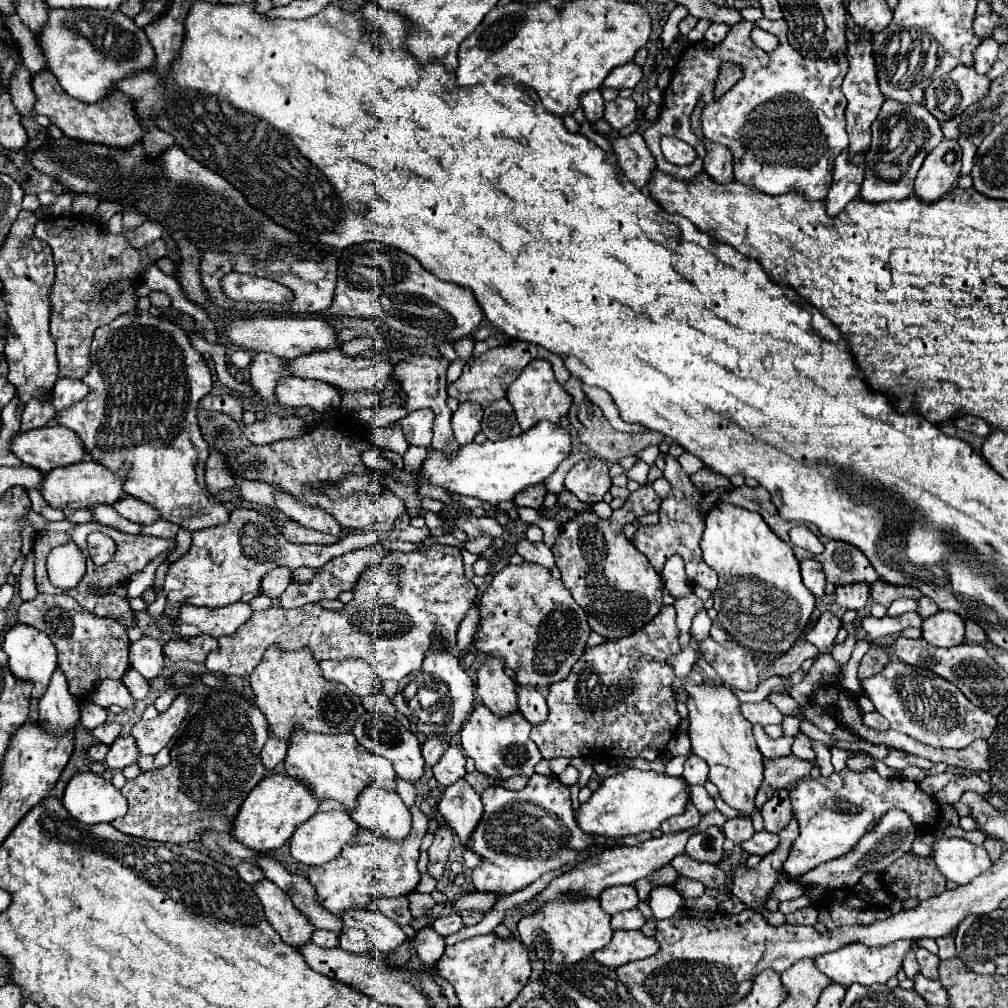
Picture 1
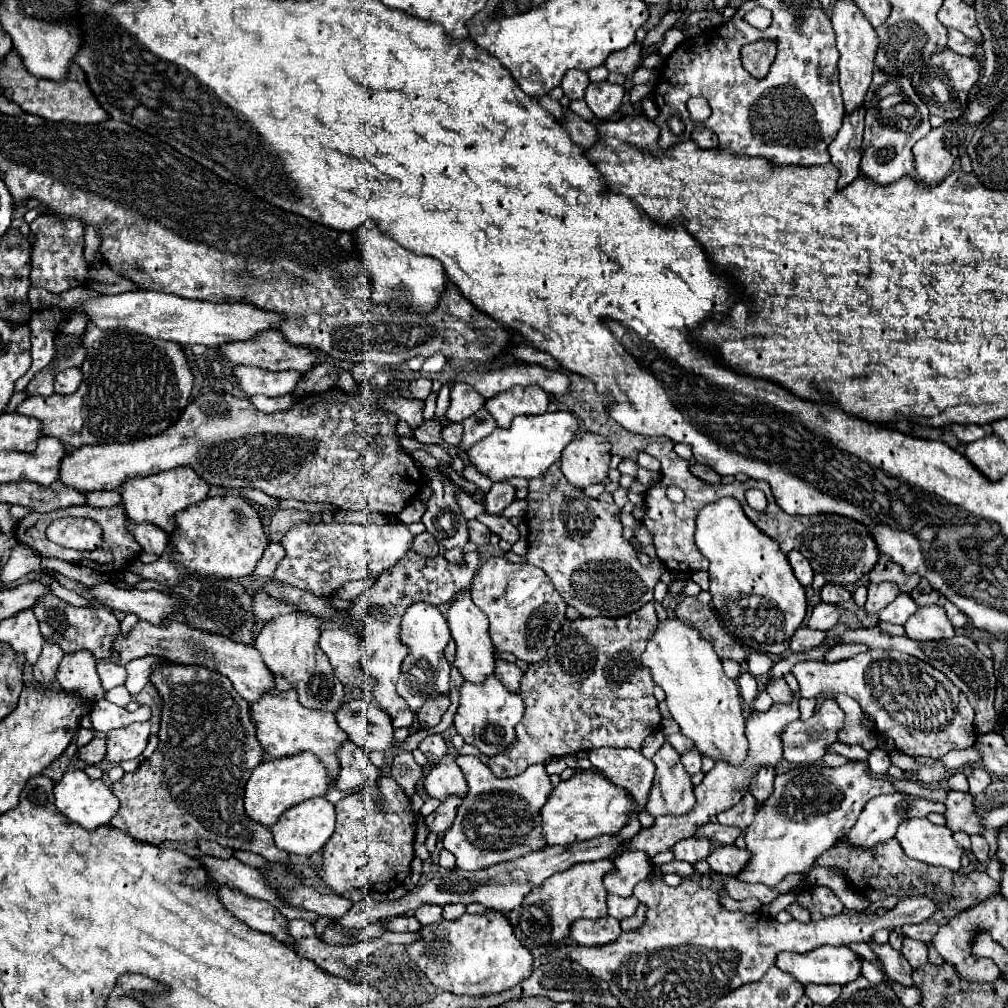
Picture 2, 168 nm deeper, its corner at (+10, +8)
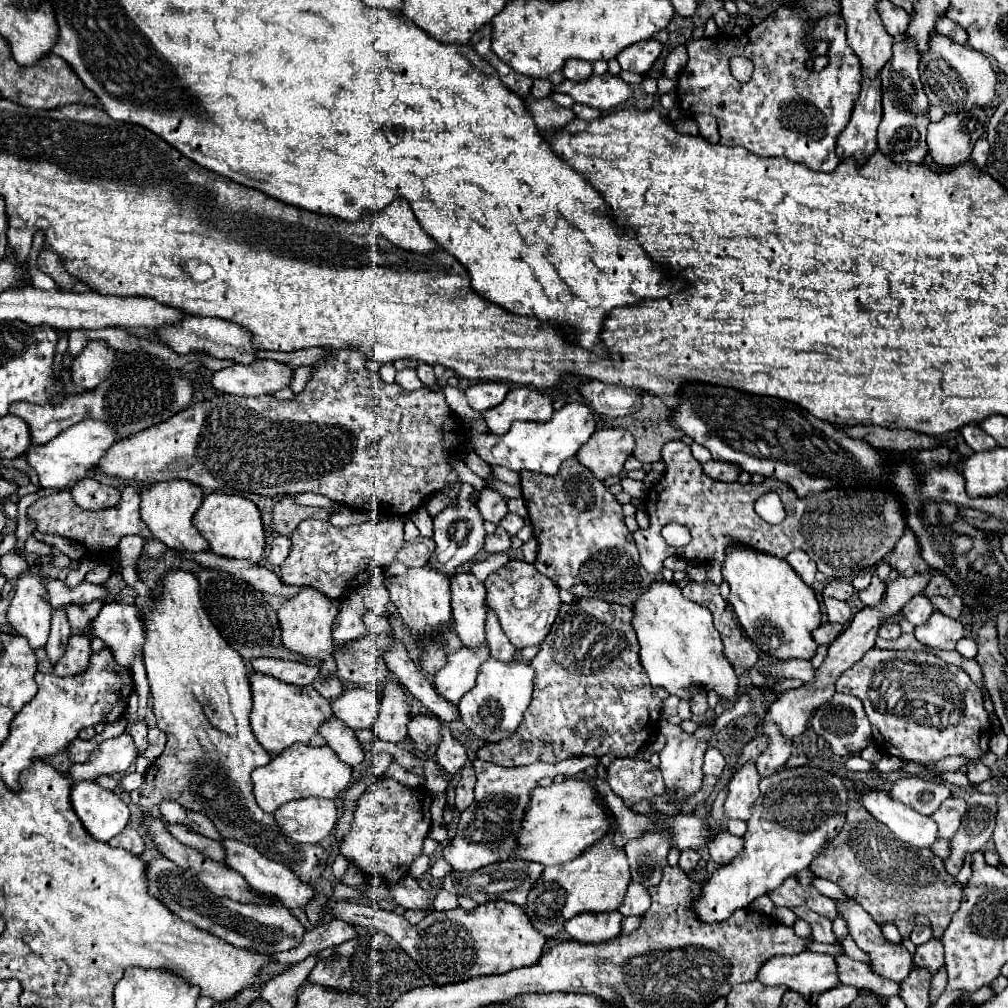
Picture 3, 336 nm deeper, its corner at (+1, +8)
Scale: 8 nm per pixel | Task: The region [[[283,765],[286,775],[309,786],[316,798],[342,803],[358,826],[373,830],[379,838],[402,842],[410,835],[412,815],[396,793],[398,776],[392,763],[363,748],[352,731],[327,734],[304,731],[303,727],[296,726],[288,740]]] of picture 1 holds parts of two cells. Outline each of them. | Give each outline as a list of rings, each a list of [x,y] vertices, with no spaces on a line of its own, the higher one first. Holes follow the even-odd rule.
[[[296,726],[288,740],[287,754],[283,762],[286,775],[299,779],[312,789],[319,800],[327,799],[342,803],[348,812],[358,805],[358,795],[364,787],[374,782],[383,790],[396,791],[396,777],[392,763],[384,757],[371,754],[358,743],[352,731],[327,734],[304,731]]]
[[[371,782],[358,795],[358,805],[349,812],[358,826],[373,830],[379,838],[402,842],[410,835],[412,815],[410,808],[396,791],[383,790]]]

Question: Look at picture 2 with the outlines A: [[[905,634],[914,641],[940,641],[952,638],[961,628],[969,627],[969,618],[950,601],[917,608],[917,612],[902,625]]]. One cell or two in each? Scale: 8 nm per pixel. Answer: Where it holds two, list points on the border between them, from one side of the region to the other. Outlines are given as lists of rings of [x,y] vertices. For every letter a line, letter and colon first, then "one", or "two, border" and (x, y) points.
A: two, border (939, 602), (946, 612), (946, 617), (956, 631)

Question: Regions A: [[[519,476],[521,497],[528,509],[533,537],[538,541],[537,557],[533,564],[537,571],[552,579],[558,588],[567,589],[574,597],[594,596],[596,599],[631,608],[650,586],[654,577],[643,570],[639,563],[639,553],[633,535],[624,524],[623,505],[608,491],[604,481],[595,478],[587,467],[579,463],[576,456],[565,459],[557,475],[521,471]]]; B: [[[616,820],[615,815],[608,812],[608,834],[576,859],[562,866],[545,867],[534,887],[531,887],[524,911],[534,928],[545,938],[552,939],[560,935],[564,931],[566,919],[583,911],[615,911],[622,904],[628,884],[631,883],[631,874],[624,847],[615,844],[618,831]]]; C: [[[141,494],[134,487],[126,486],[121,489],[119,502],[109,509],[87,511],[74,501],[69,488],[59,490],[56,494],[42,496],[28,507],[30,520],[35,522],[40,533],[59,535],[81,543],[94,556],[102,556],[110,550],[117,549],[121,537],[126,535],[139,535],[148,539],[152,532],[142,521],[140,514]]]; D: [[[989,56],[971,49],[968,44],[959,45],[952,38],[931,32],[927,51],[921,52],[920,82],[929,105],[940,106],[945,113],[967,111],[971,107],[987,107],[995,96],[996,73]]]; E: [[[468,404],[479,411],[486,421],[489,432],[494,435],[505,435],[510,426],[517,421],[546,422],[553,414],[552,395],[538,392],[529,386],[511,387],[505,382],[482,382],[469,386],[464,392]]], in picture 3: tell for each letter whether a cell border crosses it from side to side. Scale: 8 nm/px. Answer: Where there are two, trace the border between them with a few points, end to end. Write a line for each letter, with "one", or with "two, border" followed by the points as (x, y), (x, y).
A: one
B: one
C: one
D: one
E: two, border (511, 389), (496, 406), (492, 406), (480, 413)

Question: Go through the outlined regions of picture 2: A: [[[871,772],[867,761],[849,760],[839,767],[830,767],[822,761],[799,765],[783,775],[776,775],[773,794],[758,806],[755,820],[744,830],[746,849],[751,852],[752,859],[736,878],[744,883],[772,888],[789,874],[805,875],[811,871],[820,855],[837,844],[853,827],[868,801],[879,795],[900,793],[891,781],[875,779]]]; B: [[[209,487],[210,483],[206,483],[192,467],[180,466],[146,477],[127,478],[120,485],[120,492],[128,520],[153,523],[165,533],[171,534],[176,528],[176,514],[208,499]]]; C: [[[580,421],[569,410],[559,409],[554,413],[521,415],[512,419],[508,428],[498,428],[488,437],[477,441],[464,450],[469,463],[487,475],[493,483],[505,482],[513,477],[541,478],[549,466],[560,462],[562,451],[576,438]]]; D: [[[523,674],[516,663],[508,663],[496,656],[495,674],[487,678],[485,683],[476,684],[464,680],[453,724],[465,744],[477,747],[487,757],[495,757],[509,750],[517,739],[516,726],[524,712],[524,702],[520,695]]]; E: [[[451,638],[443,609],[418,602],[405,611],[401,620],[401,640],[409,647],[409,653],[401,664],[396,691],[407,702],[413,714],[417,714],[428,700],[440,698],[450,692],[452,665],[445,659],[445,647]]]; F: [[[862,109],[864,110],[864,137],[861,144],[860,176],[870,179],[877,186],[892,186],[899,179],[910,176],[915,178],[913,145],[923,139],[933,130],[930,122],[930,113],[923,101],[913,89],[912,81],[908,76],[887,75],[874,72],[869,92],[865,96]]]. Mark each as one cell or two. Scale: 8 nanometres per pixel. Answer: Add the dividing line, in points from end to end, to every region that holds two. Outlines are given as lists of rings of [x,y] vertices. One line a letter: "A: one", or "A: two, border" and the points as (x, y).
A: one
B: one
C: one
D: two, border (494, 675), (503, 686), (519, 694)
E: one
F: one

